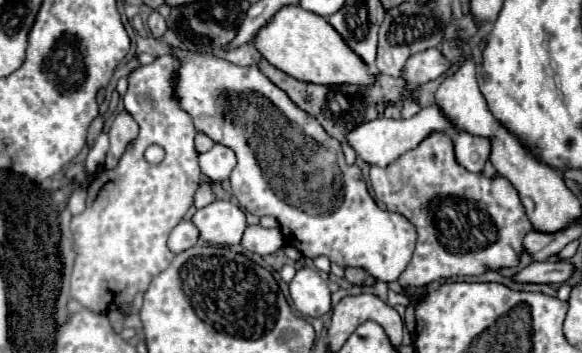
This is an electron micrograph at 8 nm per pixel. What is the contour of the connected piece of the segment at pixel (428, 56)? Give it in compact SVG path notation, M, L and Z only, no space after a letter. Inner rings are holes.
M427 48L419 54L413 54L405 64L405 80L409 86L419 86L423 82L435 80L449 70L449 60L439 48Z

